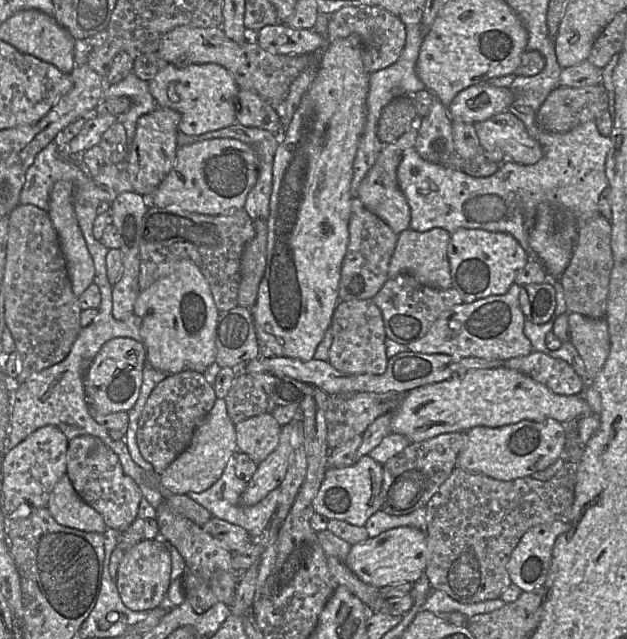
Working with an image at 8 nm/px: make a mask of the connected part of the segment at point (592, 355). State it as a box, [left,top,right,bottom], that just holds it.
[569,312,610,387]

